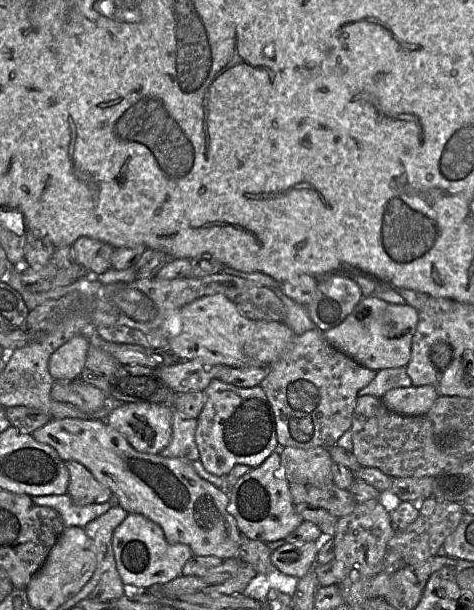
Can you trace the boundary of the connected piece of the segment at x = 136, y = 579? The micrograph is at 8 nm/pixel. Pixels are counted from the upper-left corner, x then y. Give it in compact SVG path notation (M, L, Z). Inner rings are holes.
M128 513L112 536L116 569L129 590L148 590L181 576L183 566L193 555L186 544L167 542L160 525L140 514Z

